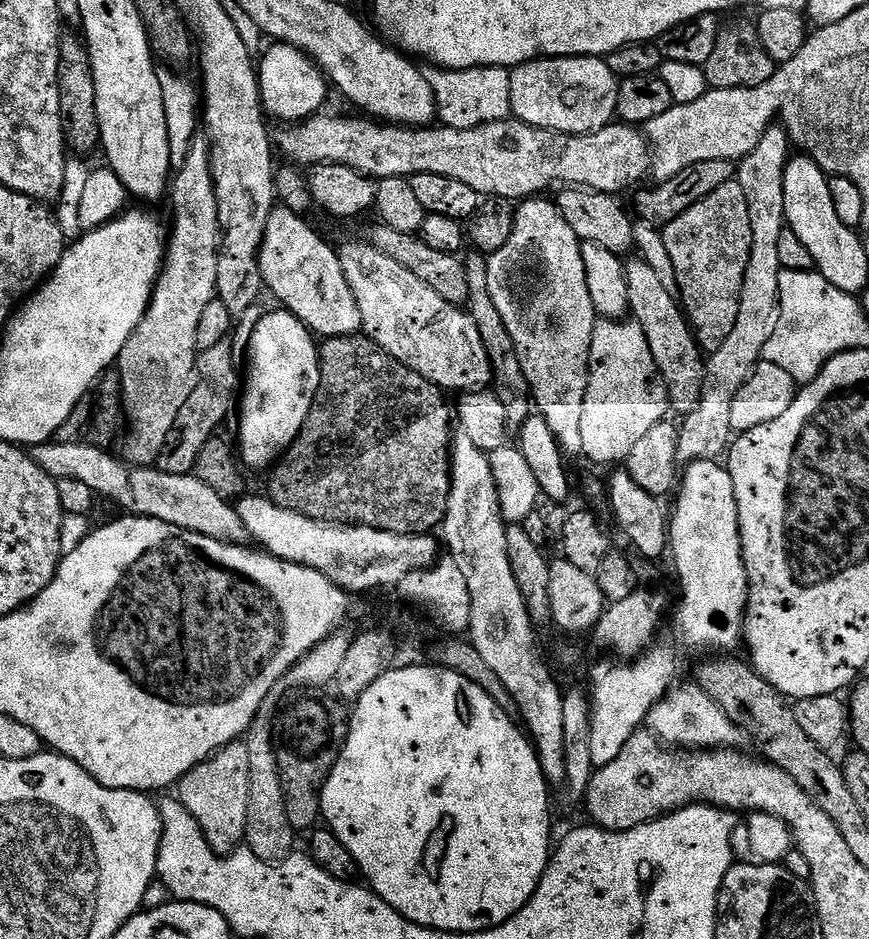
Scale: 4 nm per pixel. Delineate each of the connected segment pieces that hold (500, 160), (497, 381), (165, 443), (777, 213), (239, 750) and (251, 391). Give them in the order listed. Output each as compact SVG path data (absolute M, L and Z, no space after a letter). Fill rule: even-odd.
M317 114L309 116L303 122L293 123L291 126L284 126L280 133L275 133L274 144L280 152L285 156L285 161L291 162L296 166L311 166L314 164L345 164L354 170L358 170L364 176L371 176L377 181L385 180L386 178L394 178L395 176L414 177L418 174L442 174L442 178L455 178L458 182L466 182L466 186L478 190L478 194L482 198L491 198L501 196L504 200L513 202L523 202L529 198L539 197L547 188L555 189L557 186L575 186L578 188L593 188L599 192L611 192L613 194L623 193L623 188L635 189L640 179L650 172L650 145L647 135L639 127L625 124L623 122L613 122L607 124L602 130L591 132L590 134L582 134L581 136L571 136L570 134L562 134L561 132L551 132L548 128L535 128L526 122L515 118L507 120L499 120L498 122L490 122L483 124L477 128L446 128L443 126L429 127L403 127L397 126L395 123L377 122L372 118L361 118L362 120L351 120L348 116L324 116L325 114Z
M472 252L469 257L465 257L467 266L467 281L470 287L468 302L466 305L469 315L474 318L475 325L478 326L478 334L481 334L483 345L486 346L488 357L491 360L493 369L492 390L502 402L502 407L506 410L506 418L513 429L519 430L526 422L526 418L533 415L534 401L531 396L529 380L522 370L520 356L516 352L513 338L506 330L502 316L495 309L494 300L490 296L487 257L483 253Z
M198 134L193 138L186 162L182 162L182 166L175 169L171 177L170 200L171 196L173 220L166 240L164 267L160 270L160 278L156 281L146 314L130 334L118 359L118 395L126 417L122 456L132 466L155 465L169 447L180 407L189 397L198 376L198 321L202 319L206 306L217 299L218 254L222 233L207 136Z
M780 184L758 186L762 200L752 202L750 219L750 262L746 266L746 277L742 282L742 298L739 299L738 317L734 330L724 339L706 362L703 390L698 406L685 415L677 440L682 460L714 462L728 450L734 433L730 422L731 407L738 390L752 376L753 369L761 363L767 342L776 329L779 311L780 273L778 243L781 230L786 226L785 208L780 208ZM766 198L766 200L764 200Z
M247 743L227 744L209 760L204 760L178 782L178 799L202 826L206 842L217 856L229 856L245 843L250 810L250 750Z
M265 311L250 338L246 353L247 360L249 359L248 385L245 388L243 385L242 399L238 404L239 459L252 468L265 470L271 469L298 438L314 406L322 375L320 352L316 349L317 341L313 333L292 312L279 311Z

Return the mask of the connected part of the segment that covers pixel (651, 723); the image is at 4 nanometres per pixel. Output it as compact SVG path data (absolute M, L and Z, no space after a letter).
M689 682L673 687L668 695L662 697L650 710L646 721L649 732L656 733L665 745L684 750L735 749L742 740L741 729L736 728L720 707L702 691L699 684Z

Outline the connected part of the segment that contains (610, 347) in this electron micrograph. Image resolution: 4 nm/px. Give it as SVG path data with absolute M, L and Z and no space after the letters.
M601 319L596 325L591 338L592 367L588 377L586 402L582 410L582 448L583 455L596 464L604 464L608 456L627 458L630 450L654 426L665 423L667 412L670 412L667 388L660 377L650 345L642 326L635 322L624 324L623 319Z

